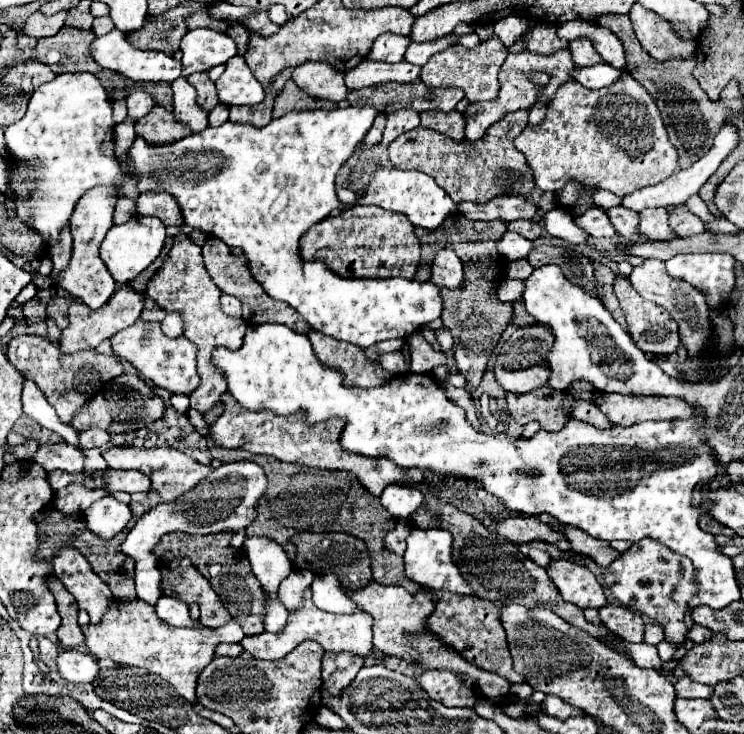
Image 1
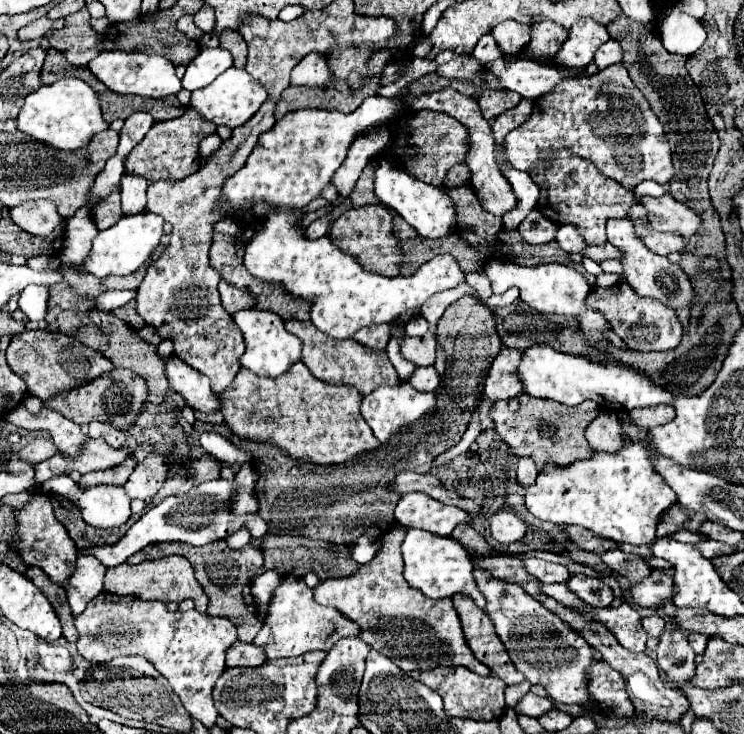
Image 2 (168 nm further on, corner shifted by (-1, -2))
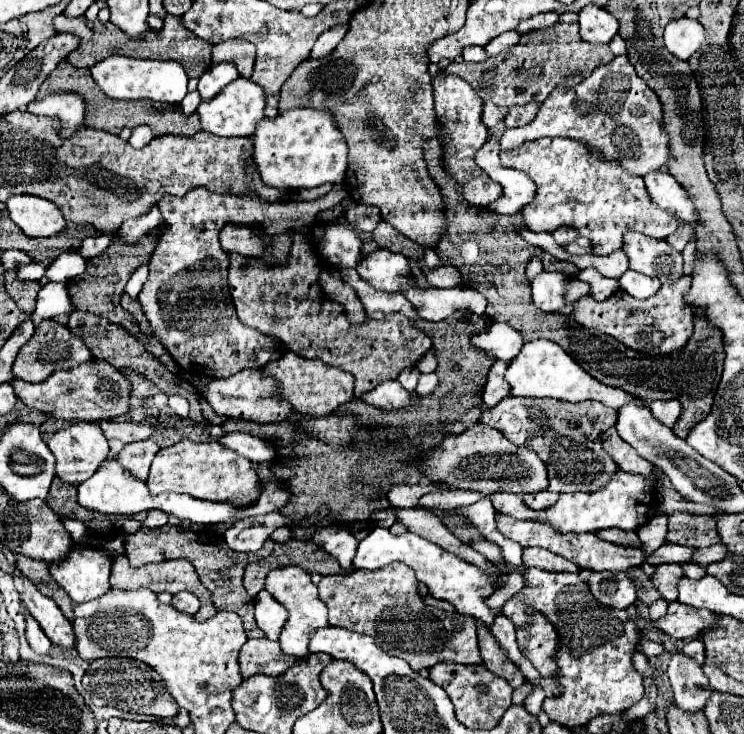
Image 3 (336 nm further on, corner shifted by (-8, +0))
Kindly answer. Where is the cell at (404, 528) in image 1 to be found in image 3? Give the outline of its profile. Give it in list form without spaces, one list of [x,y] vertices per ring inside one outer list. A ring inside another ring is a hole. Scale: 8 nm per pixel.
[[[392,562],[380,570],[356,570],[352,574],[324,576],[318,584],[320,600],[328,606],[328,624],[362,632],[374,638],[380,648],[410,664],[412,670],[432,668],[438,662],[482,664],[476,622],[472,616],[458,612],[446,614],[434,608],[434,614],[420,614],[426,610],[418,590],[414,572],[400,562]]]

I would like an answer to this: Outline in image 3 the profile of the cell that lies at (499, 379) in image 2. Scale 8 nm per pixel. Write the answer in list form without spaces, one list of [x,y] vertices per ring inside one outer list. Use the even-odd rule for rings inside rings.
[[[494,362],[488,376],[486,376],[486,384],[482,388],[482,400],[488,408],[492,408],[496,402],[500,402],[502,398],[510,396],[510,386],[504,380],[504,372],[506,372],[508,364],[504,362]]]

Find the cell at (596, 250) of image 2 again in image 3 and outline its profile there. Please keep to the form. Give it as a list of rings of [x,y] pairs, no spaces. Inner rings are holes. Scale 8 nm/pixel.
[[[576,238],[574,242],[566,244],[564,250],[566,250],[568,254],[578,254],[578,256],[580,256],[580,254],[590,254],[590,252],[592,252],[592,248],[590,248],[590,244],[588,244],[586,238]]]

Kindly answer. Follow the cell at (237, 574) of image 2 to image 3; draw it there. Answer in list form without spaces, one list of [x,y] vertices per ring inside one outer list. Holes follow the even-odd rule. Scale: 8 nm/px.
[[[170,524],[162,526],[162,528],[142,528],[130,536],[124,538],[124,548],[126,548],[126,556],[130,560],[130,564],[134,568],[140,568],[144,564],[150,562],[164,562],[164,560],[172,560],[172,558],[184,558],[190,560],[192,566],[196,568],[200,582],[210,590],[212,594],[212,602],[216,606],[216,610],[232,610],[236,612],[242,622],[244,622],[244,630],[248,638],[264,638],[266,634],[256,626],[254,620],[254,598],[248,596],[246,588],[242,586],[242,574],[244,568],[250,562],[260,562],[262,558],[270,556],[274,542],[268,538],[264,542],[264,546],[252,556],[252,554],[240,554],[228,548],[228,544],[224,542],[222,534],[214,532],[214,530],[202,530],[202,532],[186,532],[186,530],[178,530]]]

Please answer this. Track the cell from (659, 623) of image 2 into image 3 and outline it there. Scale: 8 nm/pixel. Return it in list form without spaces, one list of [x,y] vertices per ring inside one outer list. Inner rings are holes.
[[[664,598],[656,600],[656,602],[648,608],[648,624],[650,624],[650,622],[660,620],[662,616],[666,616],[666,608],[668,608],[668,602],[666,602]]]

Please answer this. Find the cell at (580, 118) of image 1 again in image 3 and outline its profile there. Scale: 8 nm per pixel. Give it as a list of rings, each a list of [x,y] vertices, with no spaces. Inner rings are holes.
[[[616,56],[612,62],[596,68],[584,82],[568,90],[554,90],[548,100],[540,106],[538,116],[534,122],[522,128],[506,128],[500,138],[502,150],[512,150],[522,146],[526,140],[536,140],[542,136],[568,136],[588,144],[594,150],[600,150],[606,158],[618,160],[628,172],[636,176],[644,176],[652,170],[662,168],[668,162],[668,134],[662,124],[662,104],[658,96],[646,86],[642,78],[638,78],[634,66],[630,64],[628,56]]]

